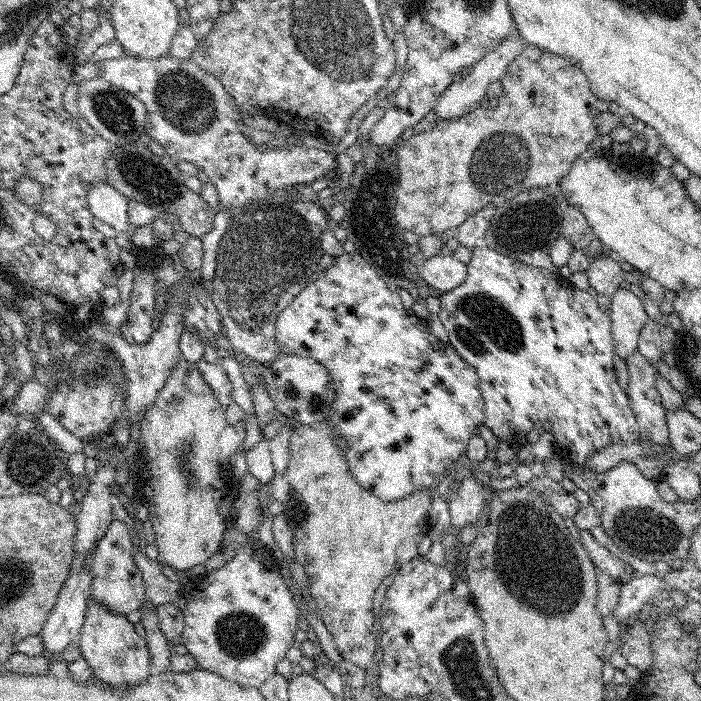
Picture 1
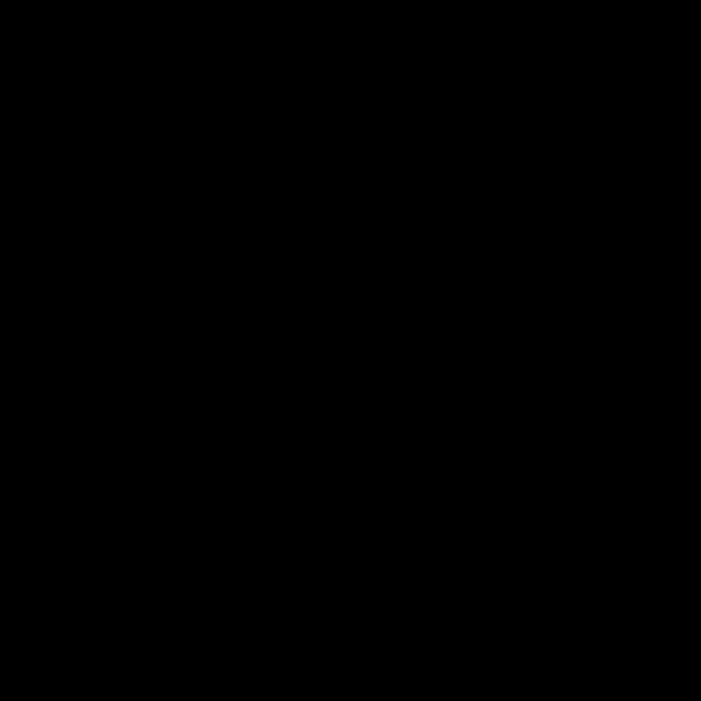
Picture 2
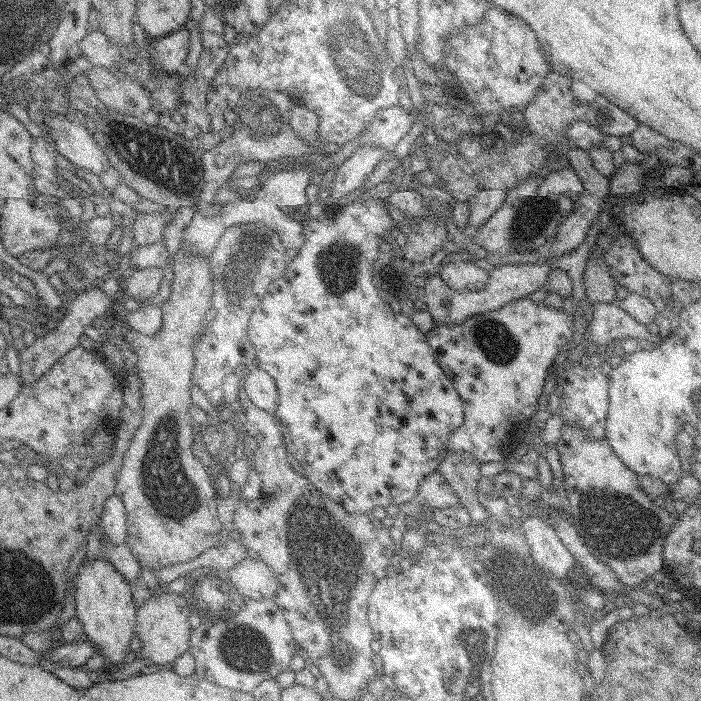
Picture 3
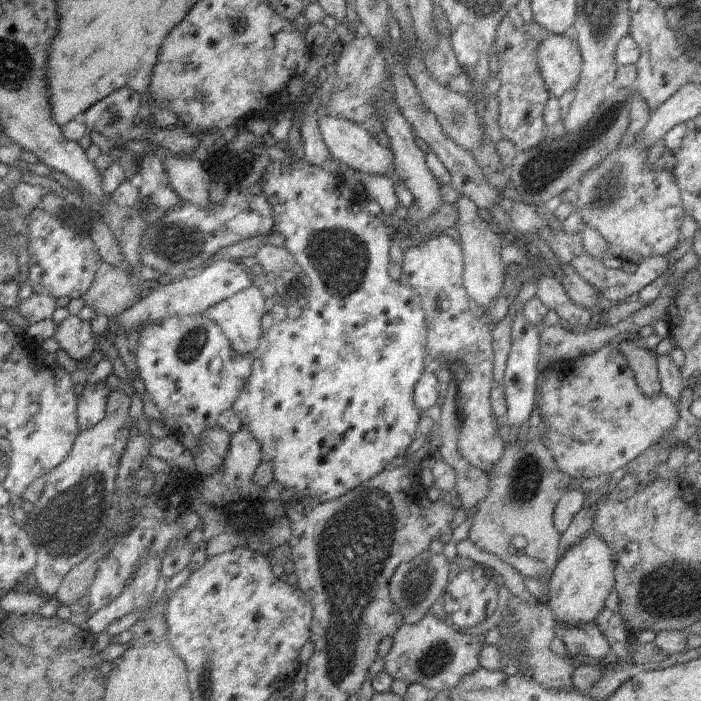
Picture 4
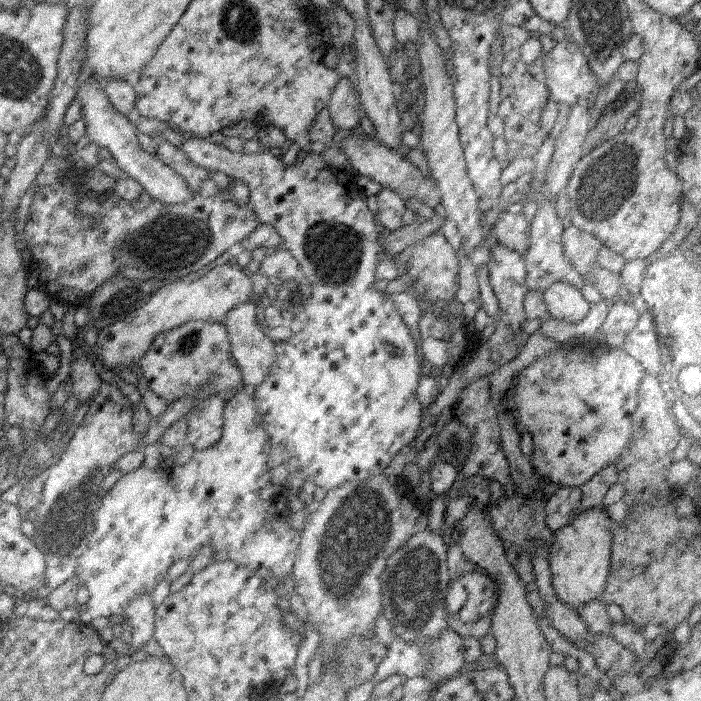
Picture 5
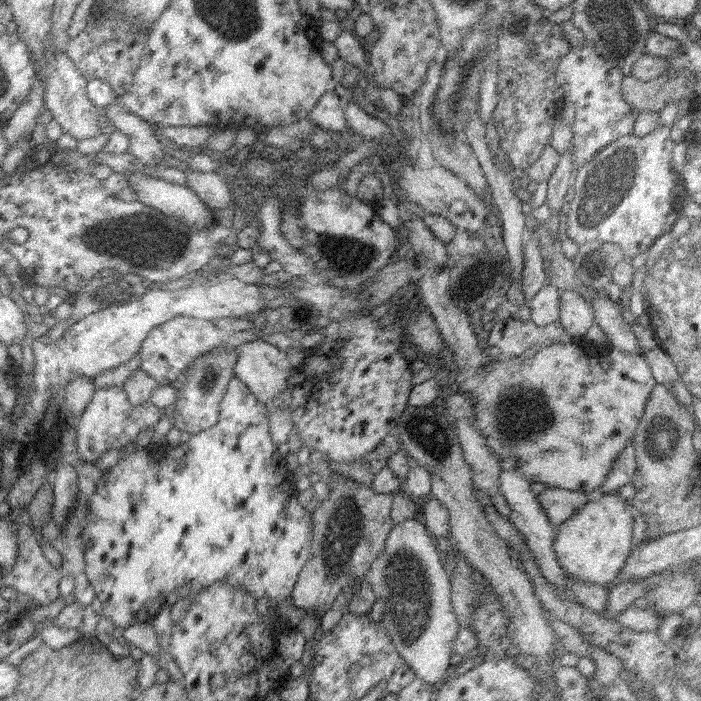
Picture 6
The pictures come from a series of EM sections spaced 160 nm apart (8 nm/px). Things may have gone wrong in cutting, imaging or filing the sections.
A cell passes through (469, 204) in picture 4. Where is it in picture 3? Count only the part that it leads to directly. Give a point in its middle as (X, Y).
(170, 505)

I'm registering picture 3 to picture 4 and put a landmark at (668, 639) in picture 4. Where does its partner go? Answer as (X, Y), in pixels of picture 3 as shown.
(17, 639)

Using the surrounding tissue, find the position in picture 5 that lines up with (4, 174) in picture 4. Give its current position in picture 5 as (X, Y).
(4, 174)

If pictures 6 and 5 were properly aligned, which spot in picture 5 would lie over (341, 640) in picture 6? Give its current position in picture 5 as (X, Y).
(342, 636)

